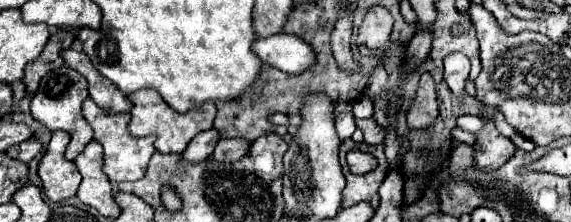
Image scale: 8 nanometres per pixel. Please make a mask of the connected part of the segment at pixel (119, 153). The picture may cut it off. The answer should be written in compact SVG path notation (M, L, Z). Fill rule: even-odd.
M91 97L85 99L83 103L83 117L87 119L87 123L93 127L95 131L95 139L103 145L103 171L107 173L107 177L115 183L121 183L121 181L137 181L145 175L147 171L147 165L149 165L149 159L151 155L155 153L155 147L153 147L153 141L155 137L131 137L127 127L129 127L129 121L131 121L131 115L129 113L121 113L121 115L109 115L105 113L103 109L99 109Z

